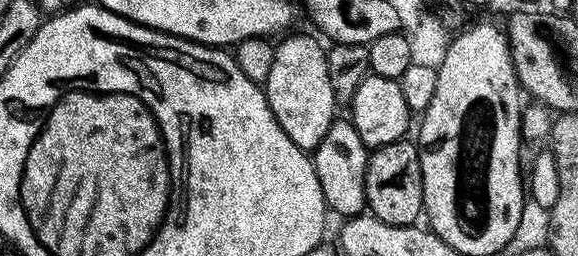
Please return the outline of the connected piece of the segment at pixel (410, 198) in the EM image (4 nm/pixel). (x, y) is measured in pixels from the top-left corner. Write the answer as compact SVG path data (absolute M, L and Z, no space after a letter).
M400 141L374 148L367 157L365 193L370 214L394 227L410 227L424 214L423 178L419 149L414 142Z

